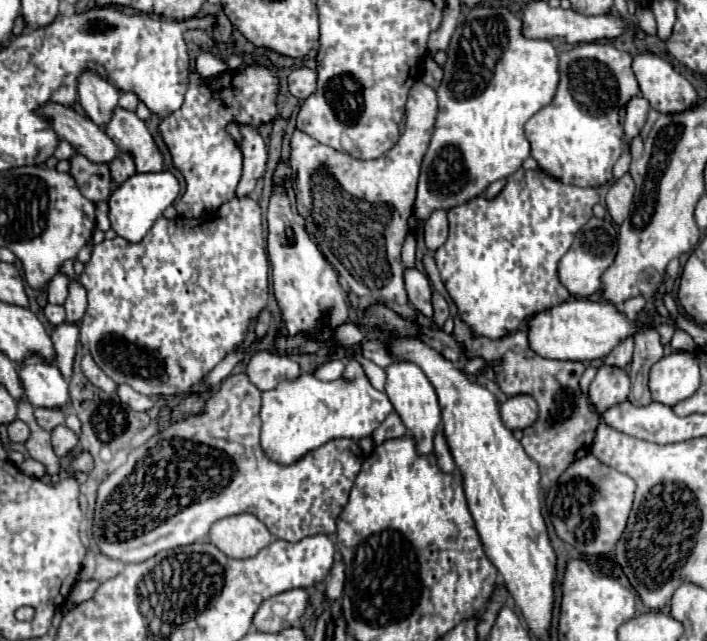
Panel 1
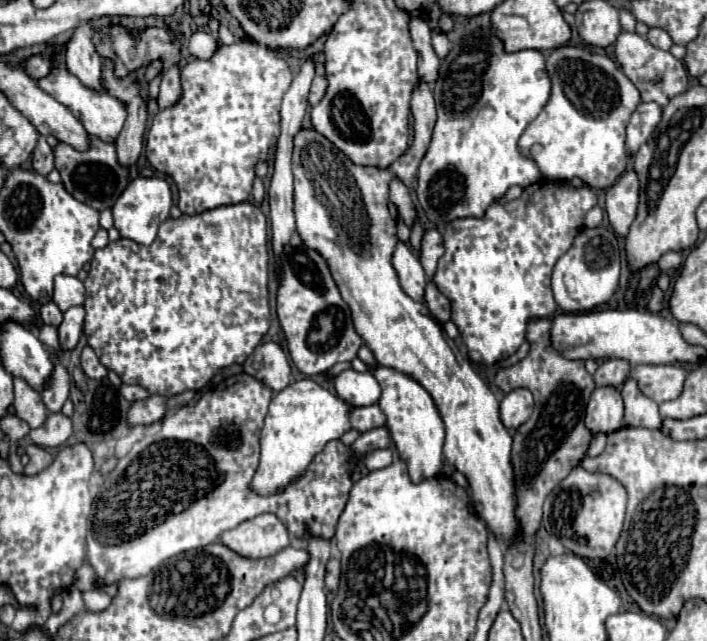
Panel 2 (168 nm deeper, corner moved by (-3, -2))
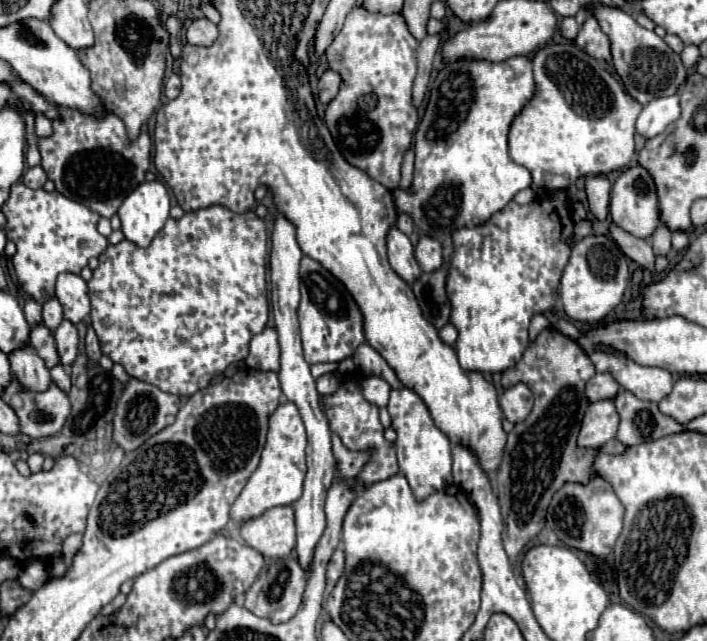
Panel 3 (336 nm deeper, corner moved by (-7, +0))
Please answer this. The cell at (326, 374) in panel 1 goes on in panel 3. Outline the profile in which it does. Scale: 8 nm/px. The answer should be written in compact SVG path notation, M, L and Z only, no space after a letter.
M375 375L367 377L365 381L361 381L361 389L363 389L363 395L365 395L365 399L367 399L369 403L373 403L373 405L377 405L377 407L385 407L385 405L387 405L391 387L389 387L389 383L383 381L381 377L375 377Z

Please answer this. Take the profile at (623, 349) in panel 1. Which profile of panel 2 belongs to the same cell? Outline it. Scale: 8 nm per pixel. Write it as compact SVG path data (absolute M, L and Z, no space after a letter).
M607 359L599 365L599 369L595 371L595 385L613 385L613 387L621 387L627 377L629 377L631 365L625 359Z

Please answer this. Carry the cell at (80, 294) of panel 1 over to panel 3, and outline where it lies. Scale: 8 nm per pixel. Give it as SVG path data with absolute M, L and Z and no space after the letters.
M63 321L57 329L55 329L55 345L57 345L57 353L61 359L61 365L73 365L75 357L77 357L77 329L71 321Z

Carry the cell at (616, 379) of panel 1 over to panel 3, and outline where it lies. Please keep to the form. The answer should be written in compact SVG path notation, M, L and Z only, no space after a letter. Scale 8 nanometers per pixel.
M611 399L591 403L581 421L581 431L577 437L579 447L599 451L609 439L615 437L617 425L619 425L619 415Z

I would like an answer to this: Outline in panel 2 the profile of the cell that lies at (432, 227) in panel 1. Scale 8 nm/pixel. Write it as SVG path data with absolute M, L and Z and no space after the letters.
M429 229L425 231L423 235L423 241L421 241L421 263L423 263L423 269L427 273L427 277L431 279L435 269L437 269L437 261L441 259L443 255L443 235L437 231L437 229Z

